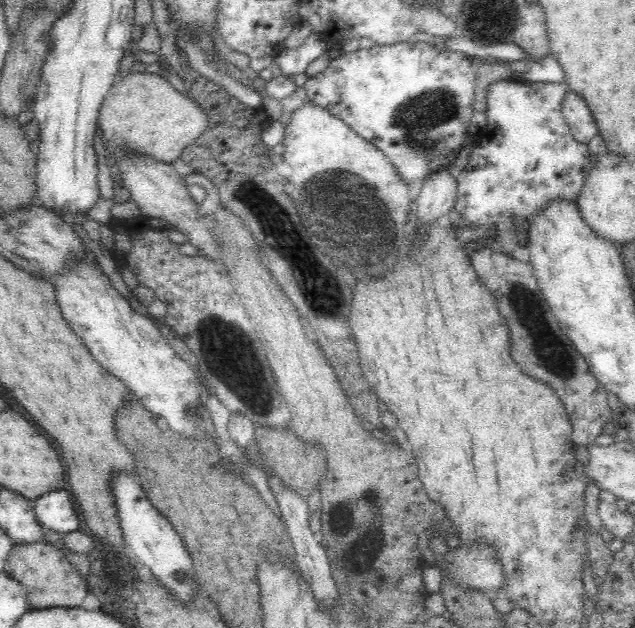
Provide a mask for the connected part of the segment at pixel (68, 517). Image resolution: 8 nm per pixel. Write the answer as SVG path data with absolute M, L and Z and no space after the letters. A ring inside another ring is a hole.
M54 490L34 499L34 512L42 526L66 534L78 531L80 518L66 490Z

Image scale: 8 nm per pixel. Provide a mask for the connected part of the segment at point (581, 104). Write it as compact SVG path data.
M570 90L565 92L561 113L578 142L588 144L598 133L592 111L578 93Z

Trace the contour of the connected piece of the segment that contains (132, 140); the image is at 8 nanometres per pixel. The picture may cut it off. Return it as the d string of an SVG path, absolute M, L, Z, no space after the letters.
M137 72L130 73L122 80L115 83L108 89L99 110L98 123L102 127L102 137L106 156L111 153L111 148L122 145L124 151L134 151L134 153L144 153L152 157L166 161L171 164L179 158L186 146L195 141L208 127L208 115L206 111L190 97L174 89L172 85L164 79L160 72Z

